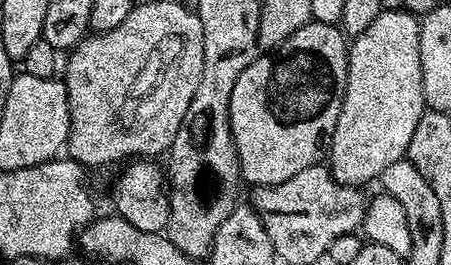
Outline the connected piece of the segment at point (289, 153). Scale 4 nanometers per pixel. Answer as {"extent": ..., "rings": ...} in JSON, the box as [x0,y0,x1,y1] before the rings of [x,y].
{"extent":[230,20,348,187],"rings":[[[313,20],[304,23],[288,40],[284,40],[269,54],[260,56],[260,60],[252,60],[244,72],[240,72],[240,80],[236,80],[236,88],[232,88],[232,100],[230,101],[230,131],[234,137],[234,147],[238,153],[238,169],[241,177],[251,182],[251,187],[275,186],[284,184],[284,180],[292,180],[296,172],[304,172],[304,168],[317,166],[327,157],[330,137],[336,128],[336,120],[340,116],[340,108],[344,104],[344,92],[346,91],[346,81],[348,80],[348,49],[347,35],[332,22],[315,22]]]}

